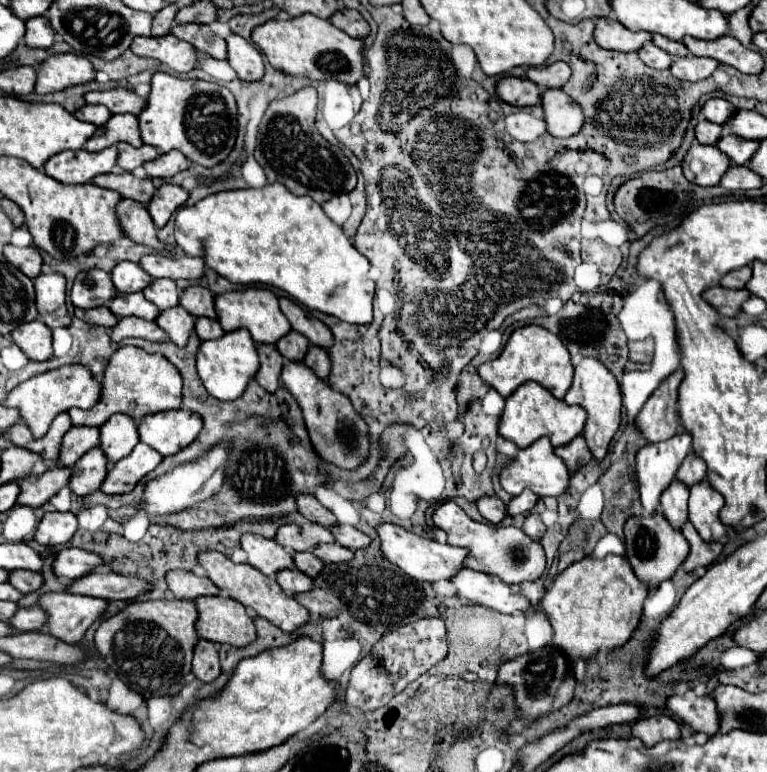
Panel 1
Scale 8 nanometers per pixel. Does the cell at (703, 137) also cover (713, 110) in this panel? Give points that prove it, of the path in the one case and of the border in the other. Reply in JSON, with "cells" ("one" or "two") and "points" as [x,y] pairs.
{"cells":"two","points":[[701,116],[704,117],[706,120],[713,122],[714,124],[719,124],[721,127],[724,128]]}

